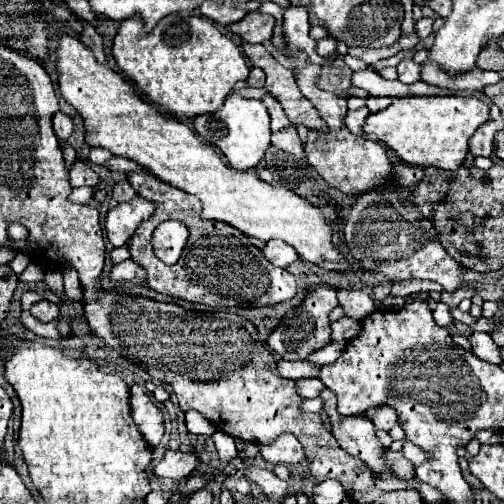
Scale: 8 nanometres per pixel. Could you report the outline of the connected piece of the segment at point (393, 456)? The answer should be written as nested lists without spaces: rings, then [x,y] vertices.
[[[388,449],[386,451],[386,457],[388,457],[388,461],[392,465],[392,471],[396,475],[414,475],[414,465],[408,459],[404,459],[402,453],[396,453],[396,451]]]

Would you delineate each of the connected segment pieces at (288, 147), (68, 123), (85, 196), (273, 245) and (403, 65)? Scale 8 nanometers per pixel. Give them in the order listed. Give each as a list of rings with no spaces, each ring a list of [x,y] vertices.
[[[294,125],[278,131],[278,133],[272,133],[272,145],[276,149],[282,149],[282,151],[288,151],[292,155],[296,155],[298,159],[304,159],[304,149],[300,145],[300,139],[298,139],[298,131]]]
[[[56,113],[54,115],[54,133],[62,139],[62,141],[66,141],[68,137],[70,137],[70,133],[72,133],[72,129],[74,129],[74,125],[72,125],[72,119],[68,117],[68,115],[64,115],[64,113]]]
[[[90,187],[72,189],[70,199],[72,199],[72,201],[76,201],[76,203],[88,203],[88,201],[92,201],[92,193],[94,193],[94,189],[90,189]]]
[[[280,239],[268,241],[268,243],[262,247],[262,255],[264,255],[272,265],[282,267],[282,269],[290,267],[290,265],[298,259],[298,257],[296,257],[296,251],[294,251],[290,245],[286,245],[284,241],[280,241]]]
[[[404,59],[398,63],[398,81],[410,85],[420,81],[420,65],[416,65],[412,59]]]

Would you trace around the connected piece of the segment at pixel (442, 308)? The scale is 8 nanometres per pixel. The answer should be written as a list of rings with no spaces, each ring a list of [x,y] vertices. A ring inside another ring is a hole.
[[[439,302],[436,309],[432,312],[435,322],[446,327],[452,323],[451,307],[443,302]]]

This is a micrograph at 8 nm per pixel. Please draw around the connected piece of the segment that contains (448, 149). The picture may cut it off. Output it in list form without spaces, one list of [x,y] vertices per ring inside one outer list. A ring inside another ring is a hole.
[[[400,97],[390,107],[368,115],[364,137],[384,143],[406,165],[456,171],[468,155],[468,137],[484,121],[488,121],[488,105],[476,97]]]

